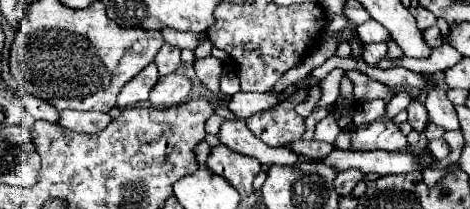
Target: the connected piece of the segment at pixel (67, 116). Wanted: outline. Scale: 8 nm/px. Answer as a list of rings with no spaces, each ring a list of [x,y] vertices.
[[[59,111],[59,125],[77,131],[77,133],[99,133],[103,127],[107,127],[111,121],[111,115],[107,113],[81,113],[81,111]]]

